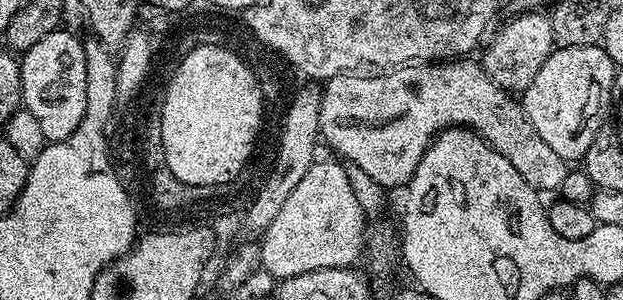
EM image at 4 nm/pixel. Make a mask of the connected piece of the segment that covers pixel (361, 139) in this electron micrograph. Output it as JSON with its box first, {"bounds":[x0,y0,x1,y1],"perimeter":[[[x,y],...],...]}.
{"bounds":[320,58,567,194],"perimeter":[[[459,58],[456,60],[447,60],[445,62],[411,62],[401,66],[391,67],[383,76],[358,76],[362,74],[343,74],[333,76],[332,79],[325,81],[322,88],[322,105],[320,106],[320,133],[321,139],[330,143],[330,148],[334,152],[339,152],[343,156],[341,159],[347,165],[355,164],[360,166],[360,170],[364,170],[364,174],[368,174],[368,178],[372,178],[372,182],[376,182],[382,188],[393,190],[393,188],[405,189],[410,183],[410,179],[416,174],[416,166],[420,166],[420,158],[424,158],[424,154],[428,150],[430,141],[438,135],[444,128],[470,128],[484,142],[488,142],[488,146],[492,146],[492,150],[496,150],[496,154],[504,154],[504,158],[508,158],[508,162],[512,162],[512,167],[520,173],[520,178],[524,178],[524,182],[528,182],[528,186],[532,186],[539,194],[547,194],[546,192],[554,192],[566,180],[567,161],[560,158],[560,154],[556,154],[556,150],[552,150],[552,146],[548,146],[548,142],[544,142],[544,138],[540,138],[540,134],[536,134],[536,126],[532,126],[532,122],[528,122],[526,112],[523,110],[521,103],[511,93],[505,92],[500,86],[496,86],[496,82],[492,82],[492,78],[488,78],[488,74],[482,71],[481,63],[475,62],[470,58]]]}

